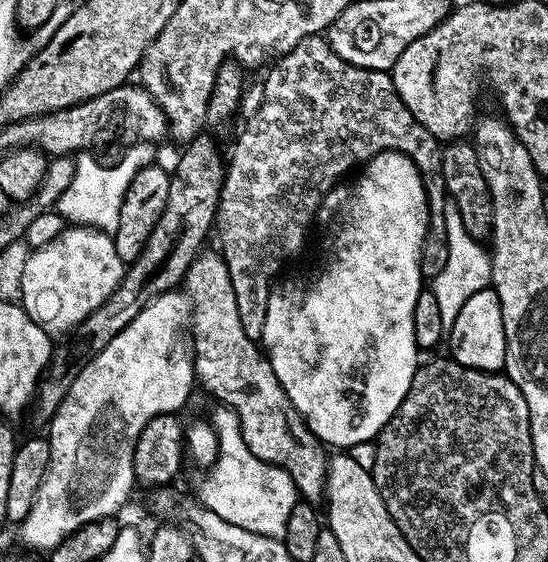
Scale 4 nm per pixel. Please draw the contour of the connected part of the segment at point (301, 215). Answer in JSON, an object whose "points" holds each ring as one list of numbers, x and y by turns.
{"points":[[312,35,308,39,302,40,298,45,294,45,294,49,290,49,286,54,279,56,271,64,272,68,268,71,268,76,262,79,264,84,264,100,258,109,258,113,254,113,254,117,250,117,243,124,244,132,236,139,236,144,232,147,232,160,228,159,226,170,224,173,224,184,220,189,220,204,216,210,215,230,220,230,219,250,226,261,226,269,230,273,230,285,234,285,234,301,238,301,238,317,242,321,242,329,246,332,246,337,260,341,264,337,264,318,266,317,266,305,268,304,268,293,273,286,276,274,284,267,287,259,292,259,304,247,304,238,308,235,308,226,312,223,312,218,316,215,316,210,328,198,328,192,341,182,340,179,348,170,359,168,361,165,368,163,375,155,383,151,400,151,404,155,408,155,414,161,414,165,420,170,420,175,424,179,424,190,428,192,428,202,432,205,440,205,445,202,446,192,444,190,444,178,440,170,442,169,442,161,440,160,441,144,430,133,430,129,426,129,414,117,414,113,410,113,410,109,406,109,406,105,402,101,402,97,398,97,398,93,392,84,392,76,386,71,375,71,374,69,366,69,365,67,355,67,346,61,342,61,342,57,338,57,334,53,332,46,328,44,327,38,320,35]]}

